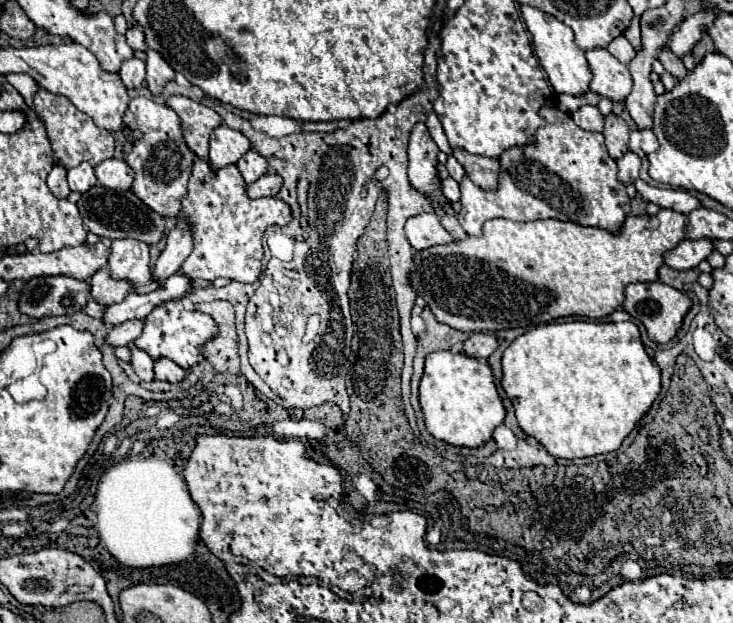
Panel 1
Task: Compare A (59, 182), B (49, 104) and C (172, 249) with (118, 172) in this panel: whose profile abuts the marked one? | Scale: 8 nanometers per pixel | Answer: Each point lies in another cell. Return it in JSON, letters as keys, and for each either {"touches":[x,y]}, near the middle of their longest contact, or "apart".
{"A":"apart","B":{"touches":[103,161]},"C":"apart"}

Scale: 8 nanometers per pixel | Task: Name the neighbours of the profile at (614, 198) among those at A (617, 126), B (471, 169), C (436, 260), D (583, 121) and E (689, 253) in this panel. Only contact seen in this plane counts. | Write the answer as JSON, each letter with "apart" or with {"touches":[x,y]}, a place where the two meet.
{"A":{"touches":[606,148]},"B":{"touches":[482,187]},"C":{"touches":[548,219]},"D":{"touches":[581,127]},"E":"apart"}

